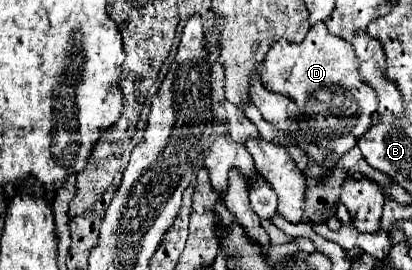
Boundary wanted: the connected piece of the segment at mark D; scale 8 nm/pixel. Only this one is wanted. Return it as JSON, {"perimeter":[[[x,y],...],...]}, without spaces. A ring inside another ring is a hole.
{"perimeter":[[[320,21],[312,25],[302,43],[276,41],[260,67],[260,79],[270,91],[290,97],[304,119],[324,119],[324,125],[300,125],[308,143],[332,149],[332,159],[350,151],[356,141],[368,131],[372,115],[378,109],[374,89],[360,79],[358,59],[354,49],[344,39],[330,35],[326,25]]]}

